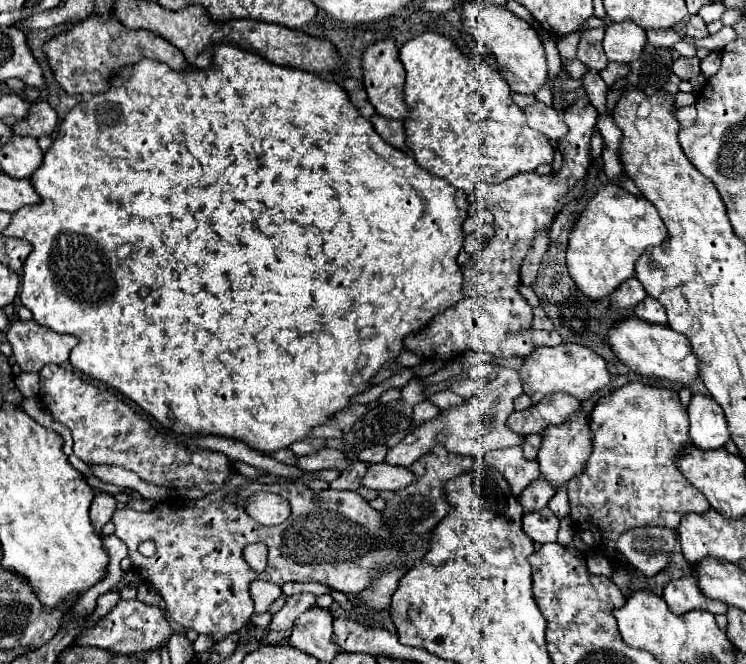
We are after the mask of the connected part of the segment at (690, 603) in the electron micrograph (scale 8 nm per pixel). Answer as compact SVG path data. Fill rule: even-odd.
M686 576L680 580L672 580L664 588L664 600L674 614L686 614L690 610L702 608L712 614L726 614L728 606L720 600L710 600L702 594L696 576Z

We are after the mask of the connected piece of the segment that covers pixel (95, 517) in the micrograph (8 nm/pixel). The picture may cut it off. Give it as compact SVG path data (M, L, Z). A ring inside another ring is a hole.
M96 488L96 494L94 494L94 502L90 506L90 518L92 518L92 524L96 528L96 532L100 534L102 526L112 518L112 512L116 510L116 498L108 492L102 492Z

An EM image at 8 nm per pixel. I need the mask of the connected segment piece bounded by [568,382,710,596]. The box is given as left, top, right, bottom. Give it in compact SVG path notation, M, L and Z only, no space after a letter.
M630 382L608 396L600 398L596 408L590 414L590 430L592 430L592 454L586 462L580 478L574 478L568 484L570 498L570 518L576 530L592 532L594 546L612 564L610 580L628 596L632 592L632 574L636 572L626 560L624 554L616 548L616 540L636 526L658 524L668 528L678 528L680 518L694 512L706 514L710 510L710 502L704 498L700 490L696 490L678 470L678 460L688 450L690 434L688 434L688 414L678 400L678 392L658 386L646 386L642 382Z

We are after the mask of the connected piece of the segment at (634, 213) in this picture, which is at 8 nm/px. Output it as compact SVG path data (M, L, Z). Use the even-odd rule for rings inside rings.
M606 184L586 204L576 226L570 232L566 264L572 280L592 300L610 296L620 284L634 276L634 264L650 246L660 246L666 238L666 226L654 204L636 198L620 186Z

